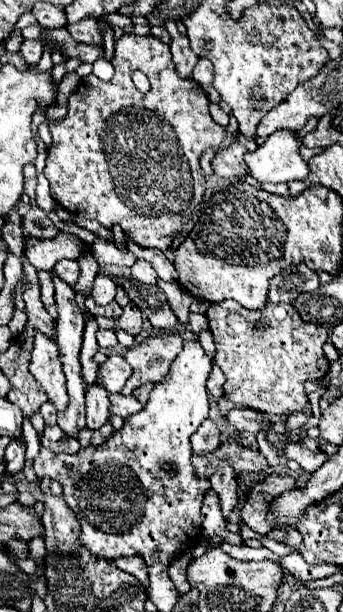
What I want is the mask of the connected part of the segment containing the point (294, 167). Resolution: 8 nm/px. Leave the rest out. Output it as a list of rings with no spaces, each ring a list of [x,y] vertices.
[[[278,130],[272,136],[268,136],[268,140],[256,148],[256,152],[248,152],[244,156],[248,174],[256,180],[256,182],[292,182],[292,180],[302,180],[308,176],[308,164],[302,160],[300,152],[298,152],[300,140],[296,138],[294,132],[290,130]]]

